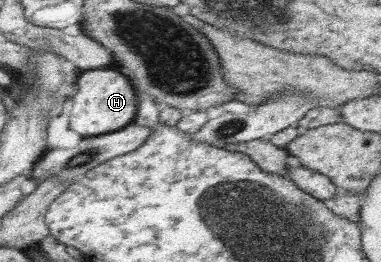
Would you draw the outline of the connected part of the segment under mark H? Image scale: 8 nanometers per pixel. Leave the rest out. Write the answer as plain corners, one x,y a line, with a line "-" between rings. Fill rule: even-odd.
118,67
89,69
79,77
79,90
69,111
70,128
81,136
114,133
131,125
138,117
139,94
127,74

